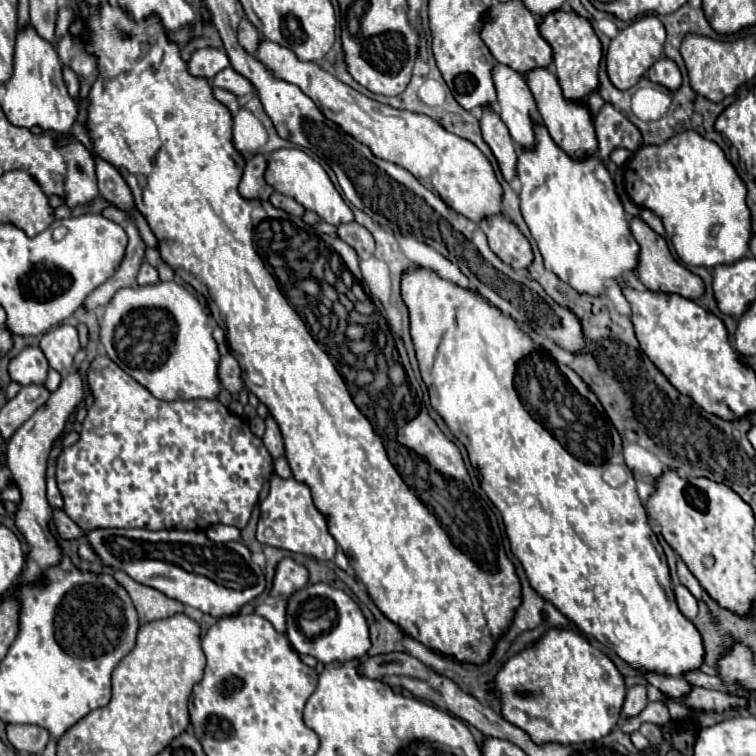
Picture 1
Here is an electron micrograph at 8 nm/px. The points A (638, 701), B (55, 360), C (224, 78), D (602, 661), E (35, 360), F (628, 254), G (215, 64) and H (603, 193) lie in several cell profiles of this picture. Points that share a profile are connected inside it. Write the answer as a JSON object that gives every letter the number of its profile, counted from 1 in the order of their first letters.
{"A":1,"B":2,"C":3,"D":4,"E":5,"F":6,"G":7,"H":6}

